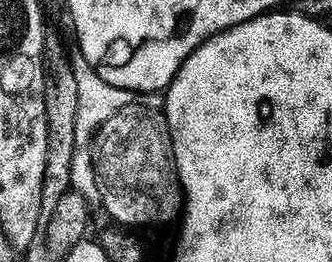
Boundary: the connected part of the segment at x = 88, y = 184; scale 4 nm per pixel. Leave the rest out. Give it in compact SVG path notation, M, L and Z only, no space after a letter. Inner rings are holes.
M75 51L71 53L71 66L75 68L77 83L80 90L80 101L77 110L76 136L77 147L73 151L73 165L71 175L71 187L81 199L90 207L100 204L99 192L97 191L97 175L93 171L93 159L91 158L91 143L94 140L96 131L101 128L117 113L131 105L149 106L154 108L157 101L154 94L140 94L129 92L127 89L115 88L111 84L105 83L87 64L85 55Z

